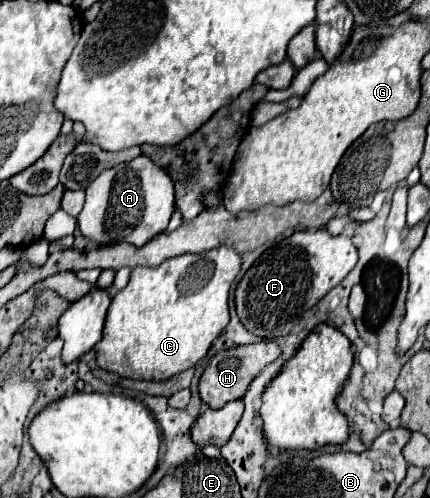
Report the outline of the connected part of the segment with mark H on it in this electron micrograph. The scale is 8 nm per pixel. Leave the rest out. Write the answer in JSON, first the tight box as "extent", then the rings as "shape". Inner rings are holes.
{"extent":[200,340,280,408],"shape":[[[264,340],[258,344],[246,344],[246,346],[234,346],[228,350],[218,352],[208,368],[204,370],[202,378],[200,378],[200,398],[202,402],[206,402],[210,408],[222,408],[226,402],[230,400],[238,400],[246,394],[250,382],[276,358],[280,358],[280,346],[272,340]]]}

